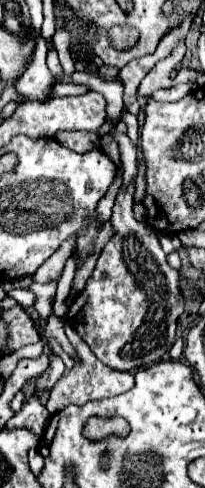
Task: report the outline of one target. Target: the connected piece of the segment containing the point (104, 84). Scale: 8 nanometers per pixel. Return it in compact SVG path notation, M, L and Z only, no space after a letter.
M60 73L54 77L58 83L76 83L76 85L86 85L94 91L100 91L106 99L106 119L108 121L118 121L122 107L124 107L124 85L118 79L100 79L92 73Z

